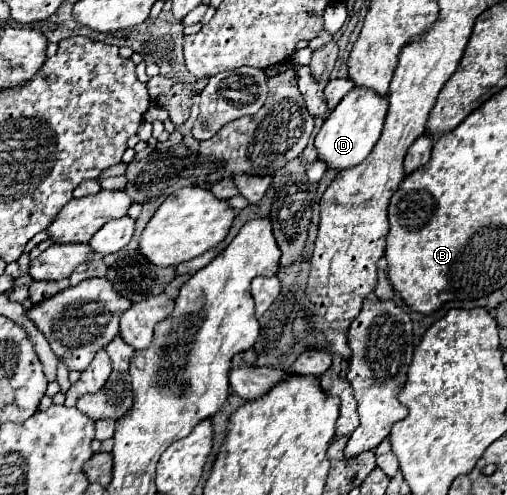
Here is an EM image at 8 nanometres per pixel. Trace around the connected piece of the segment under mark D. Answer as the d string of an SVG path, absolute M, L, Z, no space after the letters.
M353 88L331 112L331 116L325 120L315 138L315 148L319 152L319 158L325 160L331 170L337 172L353 168L359 162L363 162L381 136L387 108L389 108L387 96L381 96L371 88Z

